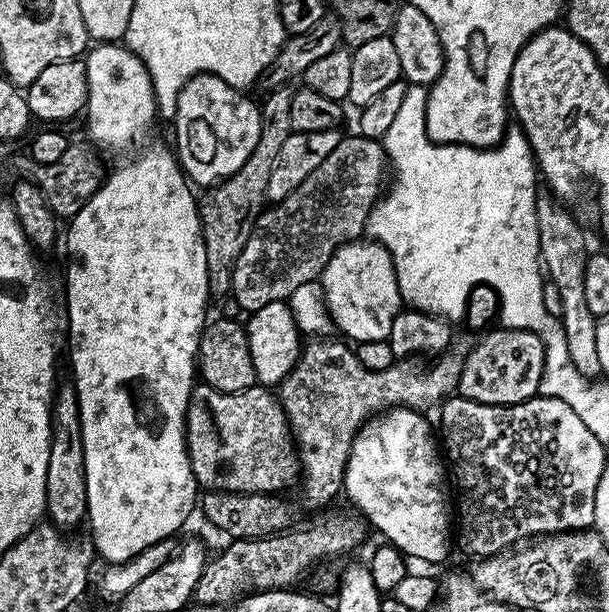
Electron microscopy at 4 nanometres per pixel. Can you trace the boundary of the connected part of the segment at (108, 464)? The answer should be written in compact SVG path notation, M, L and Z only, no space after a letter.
M97 44L88 51L84 59L89 99L85 102L83 119L85 118L86 124L89 125L88 141L102 155L121 154L121 163L110 174L108 171L104 175L99 189L93 193L91 200L87 200L87 204L83 204L81 211L68 223L69 231L66 234L64 231L63 234L63 246L65 242L65 250L69 253L69 263L65 266L65 306L69 309L69 366L73 369L71 385L77 390L79 424L83 432L87 527L89 526L90 532L93 533L91 541L96 557L106 558L104 561L109 564L126 562L157 542L172 539L172 534L188 520L189 513L198 505L197 478L193 474L189 454L185 451L185 413L193 395L195 379L199 374L197 349L201 343L201 332L207 325L205 305L211 301L207 276L207 248L201 235L199 198L189 179L185 177L185 171L177 161L176 153L170 147L168 150L153 131L159 113L157 97L153 91L153 77L149 74L148 65L144 61L140 62L128 49L132 50L125 44Z

